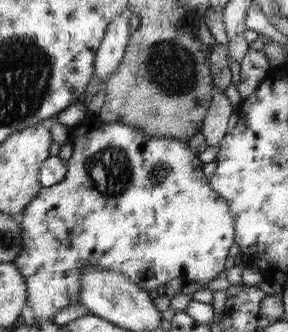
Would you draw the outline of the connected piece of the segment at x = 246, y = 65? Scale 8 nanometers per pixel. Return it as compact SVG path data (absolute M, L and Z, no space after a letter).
M252 49L241 59L241 80L237 85L242 98L252 95L259 89L272 68L262 51Z

